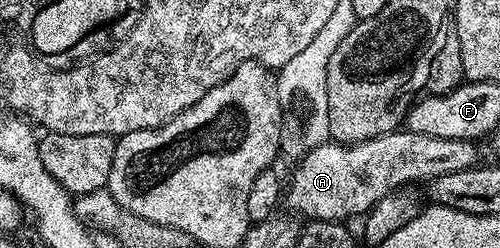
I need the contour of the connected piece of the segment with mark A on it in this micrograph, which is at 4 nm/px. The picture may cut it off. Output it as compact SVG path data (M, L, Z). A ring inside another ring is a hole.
M408 131L384 133L354 145L322 143L296 162L297 170L290 181L288 178L283 201L295 212L306 213L309 221L345 223L350 220L348 217L360 218L368 213L379 199L408 186L405 185L408 181L427 183L439 175L451 175L451 171L463 171L478 164L477 147L472 141L439 139Z

